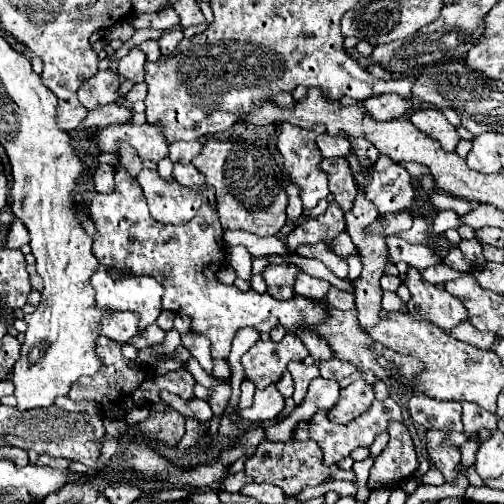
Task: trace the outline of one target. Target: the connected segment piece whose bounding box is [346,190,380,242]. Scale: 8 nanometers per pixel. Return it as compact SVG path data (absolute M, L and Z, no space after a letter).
M358 190L354 208L352 208L350 212L346 212L346 222L348 222L348 230L346 230L346 232L350 234L352 240L362 242L362 240L368 236L364 230L372 224L372 220L378 220L378 218L380 218L380 214L378 214L378 210L374 208L374 204L368 202L368 200L364 198L364 194Z

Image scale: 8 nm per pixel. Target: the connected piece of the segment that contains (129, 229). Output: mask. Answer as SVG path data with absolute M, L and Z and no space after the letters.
M114 166L114 182L116 188L110 194L96 192L90 202L90 216L96 224L96 236L94 236L94 254L100 264L116 266L120 270L128 270L132 274L150 274L154 276L162 288L162 308L168 308L172 312L180 312L192 318L192 332L200 332L210 338L212 342L212 358L226 358L232 346L232 338L240 328L252 326L260 332L270 332L276 324L282 324L286 330L292 330L294 326L310 326L318 324L326 318L326 308L322 304L316 304L312 300L302 300L302 296L290 298L290 300L275 300L267 292L258 293L252 289L243 292L236 286L224 286L218 282L216 272L226 266L226 242L224 242L224 228L220 226L216 208L202 206L194 220L186 224L158 224L148 212L146 198L142 196L142 188L132 178L124 166Z

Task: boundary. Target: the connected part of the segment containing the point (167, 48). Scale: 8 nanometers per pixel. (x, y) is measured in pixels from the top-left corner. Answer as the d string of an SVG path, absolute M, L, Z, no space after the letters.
M170 32L170 34L164 34L158 44L160 44L160 50L164 56L170 56L174 52L174 48L180 44L182 40L182 32Z

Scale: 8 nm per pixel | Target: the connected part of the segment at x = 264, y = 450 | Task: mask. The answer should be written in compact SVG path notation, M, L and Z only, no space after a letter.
M290 439L286 442L270 442L264 440L256 450L256 455L248 459L245 465L245 471L252 477L255 483L270 483L274 486L280 486L286 496L294 496L314 484L322 484L328 478L332 480L346 480L356 484L356 474L354 470L340 470L336 464L322 464L322 452L319 446L313 440L298 441Z

